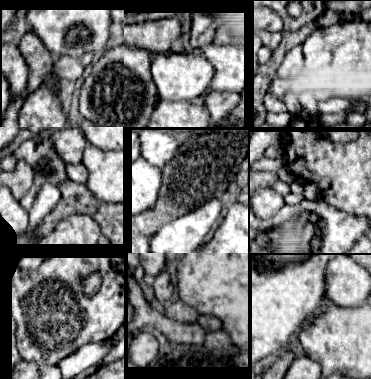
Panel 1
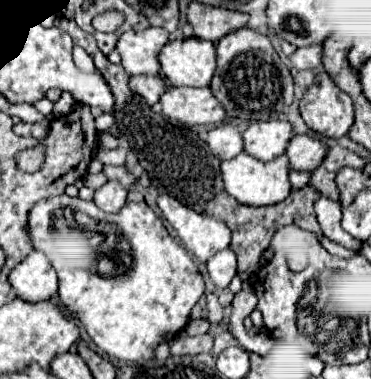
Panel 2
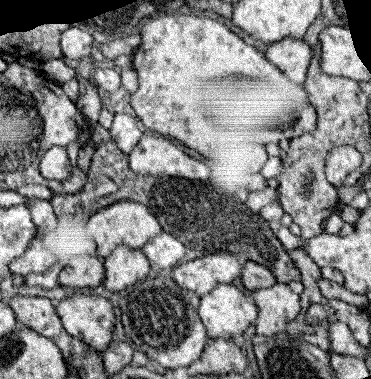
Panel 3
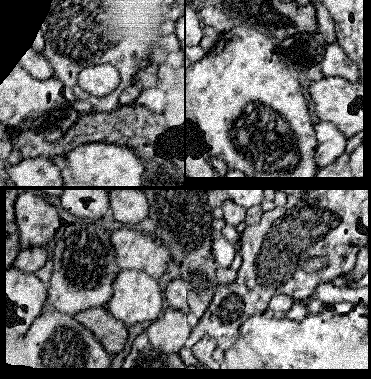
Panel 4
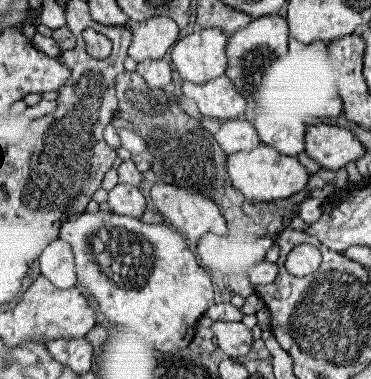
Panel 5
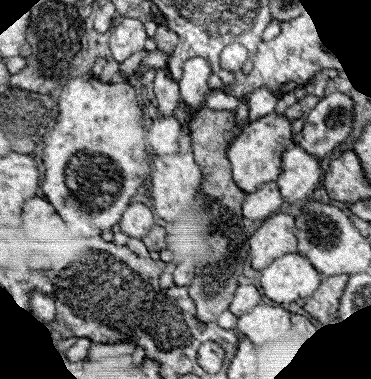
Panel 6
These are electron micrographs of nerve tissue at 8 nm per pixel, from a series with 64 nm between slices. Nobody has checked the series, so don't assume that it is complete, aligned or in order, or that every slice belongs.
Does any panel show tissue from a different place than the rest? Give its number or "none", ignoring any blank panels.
none

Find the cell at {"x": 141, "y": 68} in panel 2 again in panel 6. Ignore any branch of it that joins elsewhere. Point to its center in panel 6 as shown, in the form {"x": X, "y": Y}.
{"x": 263, "y": 324}

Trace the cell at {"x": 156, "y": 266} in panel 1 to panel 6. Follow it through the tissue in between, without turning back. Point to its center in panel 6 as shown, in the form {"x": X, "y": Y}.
{"x": 163, "y": 135}

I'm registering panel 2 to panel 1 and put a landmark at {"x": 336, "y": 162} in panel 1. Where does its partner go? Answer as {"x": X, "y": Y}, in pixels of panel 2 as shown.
{"x": 36, "y": 157}

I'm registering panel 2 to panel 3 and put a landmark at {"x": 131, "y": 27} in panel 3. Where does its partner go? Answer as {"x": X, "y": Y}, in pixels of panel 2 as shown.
{"x": 178, "y": 361}

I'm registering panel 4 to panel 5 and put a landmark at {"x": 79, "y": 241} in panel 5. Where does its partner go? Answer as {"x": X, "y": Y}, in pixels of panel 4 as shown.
{"x": 294, "y": 160}

